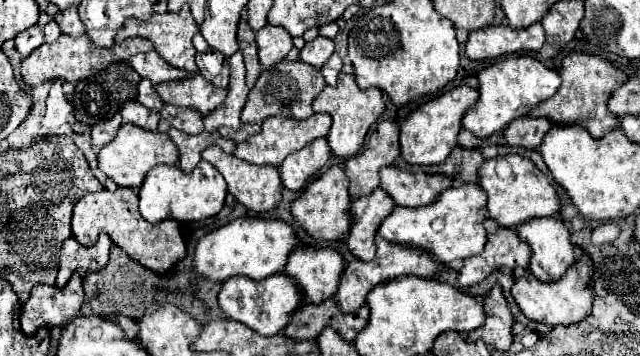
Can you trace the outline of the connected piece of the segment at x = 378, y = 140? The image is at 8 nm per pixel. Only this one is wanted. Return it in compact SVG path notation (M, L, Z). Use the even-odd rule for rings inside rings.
M380 121L378 131L370 135L362 153L346 161L352 199L370 195L380 185L380 169L394 165L400 155L398 131L400 127L396 121Z

